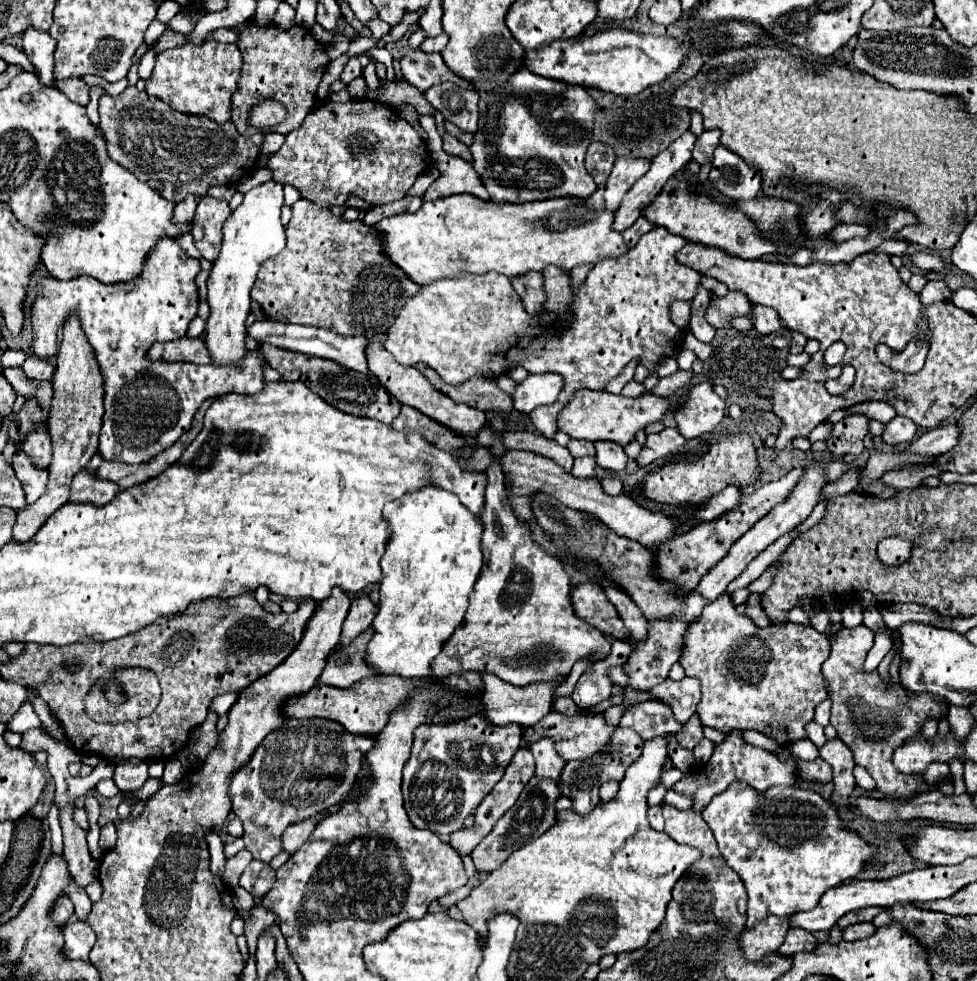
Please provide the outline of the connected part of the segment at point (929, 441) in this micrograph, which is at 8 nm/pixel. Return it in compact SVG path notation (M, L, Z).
M958 422L944 424L944 426L938 426L934 430L924 432L920 438L916 438L906 448L906 452L910 452L910 454L914 452L914 454L940 456L940 454L950 452L958 444L958 438L960 438L960 426L958 426Z

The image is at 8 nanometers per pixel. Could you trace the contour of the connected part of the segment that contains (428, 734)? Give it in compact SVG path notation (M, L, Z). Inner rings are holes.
M482 718L474 720L474 726L470 726L470 722L458 722L446 726L422 724L416 730L412 754L404 766L404 780L402 780L404 804L412 824L416 828L432 830L434 834L452 834L460 830L464 820L476 812L484 796L490 794L492 788L500 782L520 744L522 744L522 730L516 724L500 728L484 722Z

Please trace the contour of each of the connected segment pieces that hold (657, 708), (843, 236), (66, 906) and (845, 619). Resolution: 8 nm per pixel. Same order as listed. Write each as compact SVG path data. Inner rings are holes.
M640 702L626 710L620 718L620 726L634 728L644 740L680 730L682 726L672 718L672 710L664 702Z
M842 224L842 226L836 226L834 228L834 242L844 242L848 238L856 238L856 236L866 236L868 234L868 228L866 226L860 226L860 224Z
M68 896L60 898L60 902L56 902L56 906L52 908L52 920L60 922L60 924L66 924L72 914L74 914L74 906Z
M846 604L842 608L842 626L854 628L862 624L862 606L860 604Z

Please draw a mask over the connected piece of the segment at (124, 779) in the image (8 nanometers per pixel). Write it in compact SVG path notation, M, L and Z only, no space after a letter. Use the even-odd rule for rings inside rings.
M136 758L122 762L120 766L116 766L116 772L114 772L114 782L122 792L142 788L142 784L148 778L150 778L148 776L148 764L142 760L136 760Z

